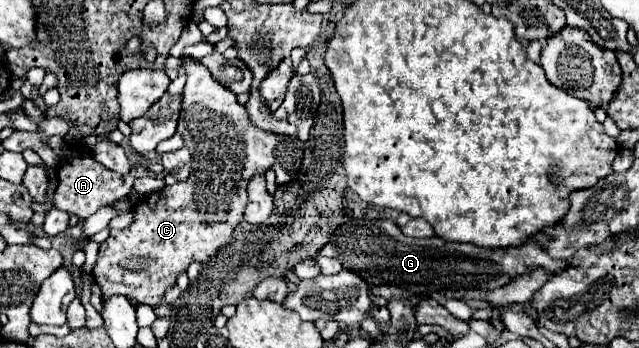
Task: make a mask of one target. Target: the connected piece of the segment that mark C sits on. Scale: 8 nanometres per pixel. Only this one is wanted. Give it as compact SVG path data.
M184 60L184 70L188 74L188 88L184 88L182 92L184 102L178 120L178 134L186 140L186 148L190 150L190 154L200 154L200 158L194 160L192 174L186 182L178 182L174 186L152 192L150 196L144 196L144 200L134 206L136 222L124 230L110 230L108 240L100 244L94 278L104 298L122 294L138 304L156 306L164 298L164 290L176 284L176 276L180 272L184 272L192 262L208 260L218 248L228 242L232 230L238 226L238 222L242 222L242 210L246 206L246 186L256 174L274 170L276 184L288 186L296 180L296 174L300 172L300 164L304 158L304 142L300 142L296 136L274 134L252 126L246 108L236 102L236 96L224 86L220 86L212 78L212 74L196 60Z

